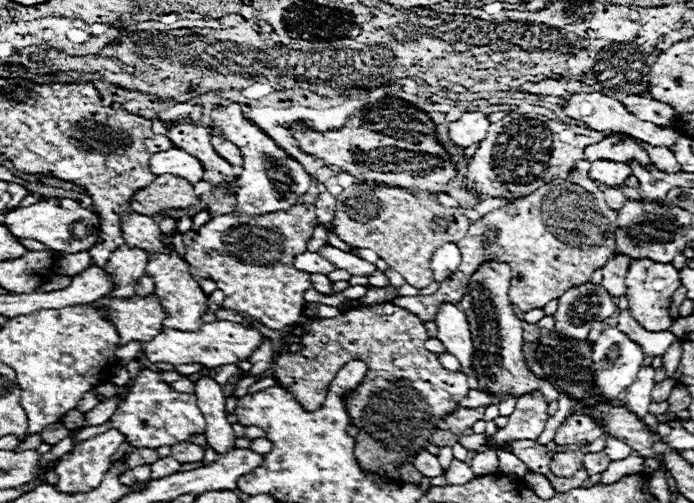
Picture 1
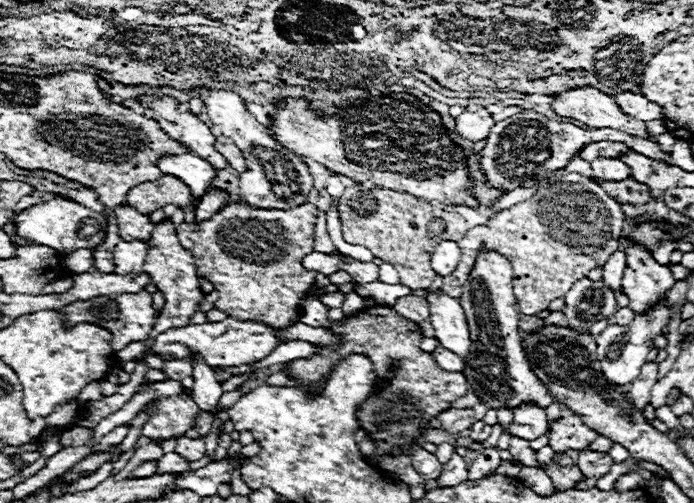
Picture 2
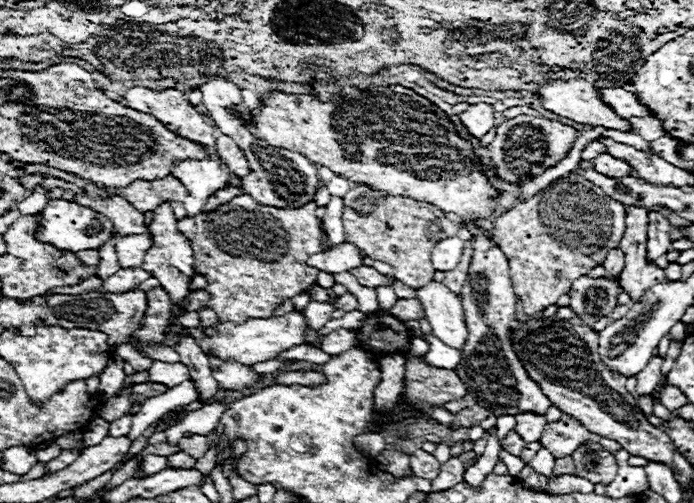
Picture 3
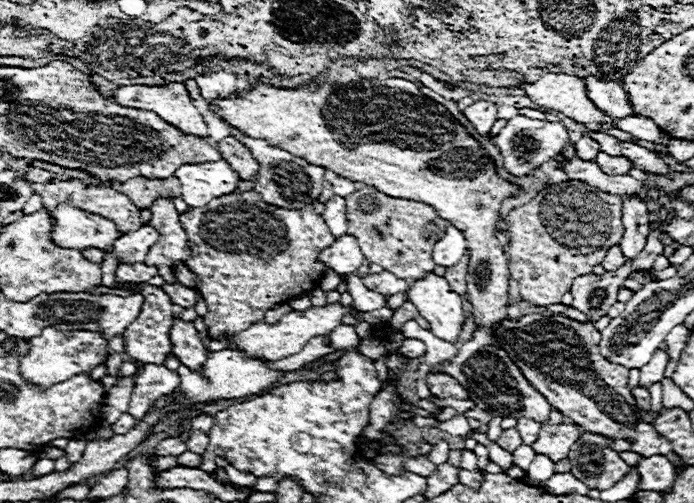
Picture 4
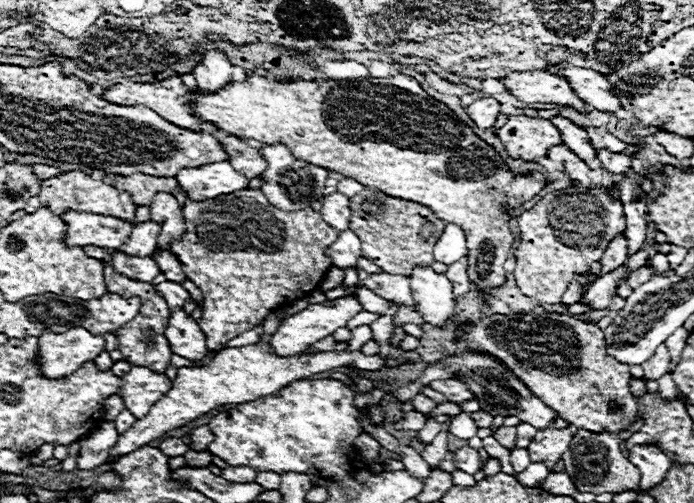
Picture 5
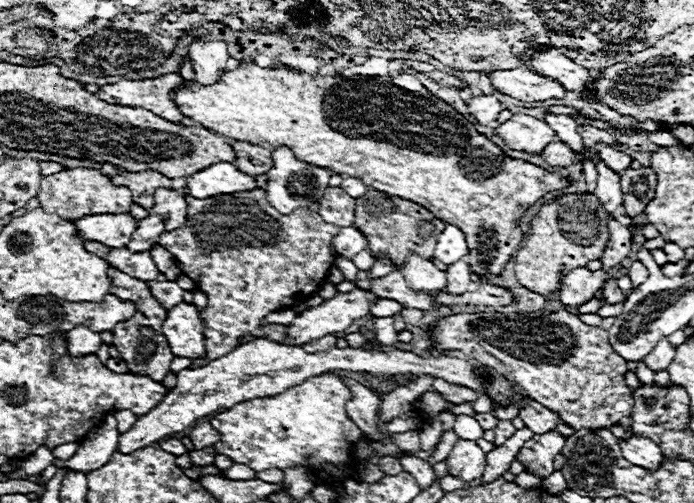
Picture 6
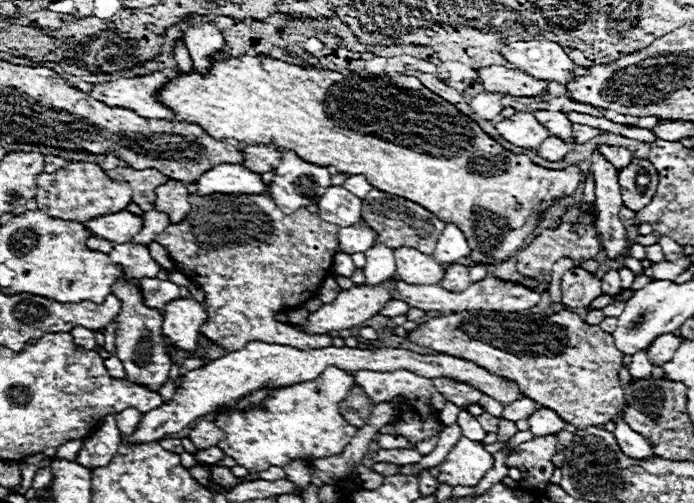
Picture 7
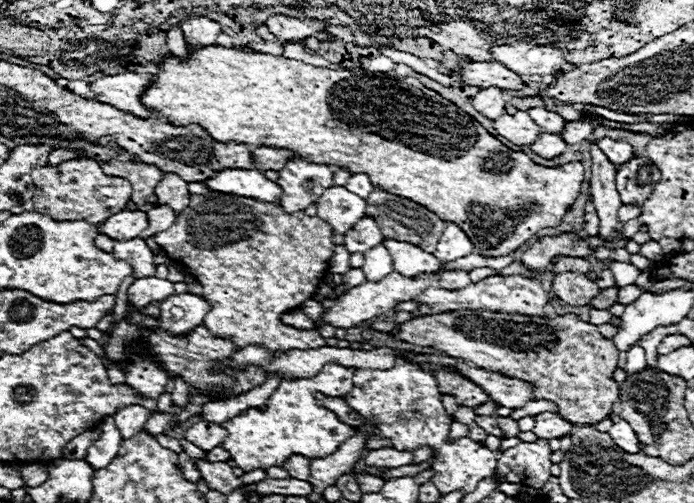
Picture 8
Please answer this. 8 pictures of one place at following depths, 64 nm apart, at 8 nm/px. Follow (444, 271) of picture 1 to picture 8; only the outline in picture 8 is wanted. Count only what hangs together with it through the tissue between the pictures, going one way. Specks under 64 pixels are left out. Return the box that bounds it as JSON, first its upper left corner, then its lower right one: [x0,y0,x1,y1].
[436,222,474,262]

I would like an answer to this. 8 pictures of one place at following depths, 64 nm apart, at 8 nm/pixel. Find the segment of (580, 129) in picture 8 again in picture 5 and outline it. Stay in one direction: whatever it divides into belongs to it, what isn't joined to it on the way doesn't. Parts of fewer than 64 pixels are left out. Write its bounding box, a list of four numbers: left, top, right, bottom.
[584,128,632,156]

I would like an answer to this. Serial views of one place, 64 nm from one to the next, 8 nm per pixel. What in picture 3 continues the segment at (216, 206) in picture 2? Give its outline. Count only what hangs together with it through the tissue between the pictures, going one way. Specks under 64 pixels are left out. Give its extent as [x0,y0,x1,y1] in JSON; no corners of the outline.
[204,186,242,210]

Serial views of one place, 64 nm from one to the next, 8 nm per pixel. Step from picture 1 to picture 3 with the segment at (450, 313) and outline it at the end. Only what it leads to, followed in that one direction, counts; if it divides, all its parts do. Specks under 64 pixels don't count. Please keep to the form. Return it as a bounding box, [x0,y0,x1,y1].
[416,282,468,350]

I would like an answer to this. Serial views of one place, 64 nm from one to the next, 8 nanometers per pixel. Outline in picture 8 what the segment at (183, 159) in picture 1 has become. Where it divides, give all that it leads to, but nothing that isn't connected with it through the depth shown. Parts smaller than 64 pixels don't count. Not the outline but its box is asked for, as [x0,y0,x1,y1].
[206,168,282,206]

